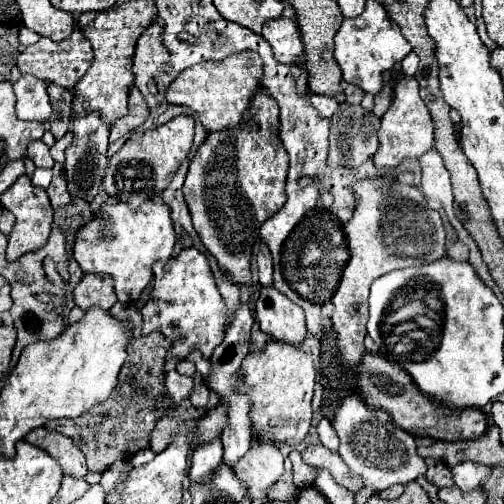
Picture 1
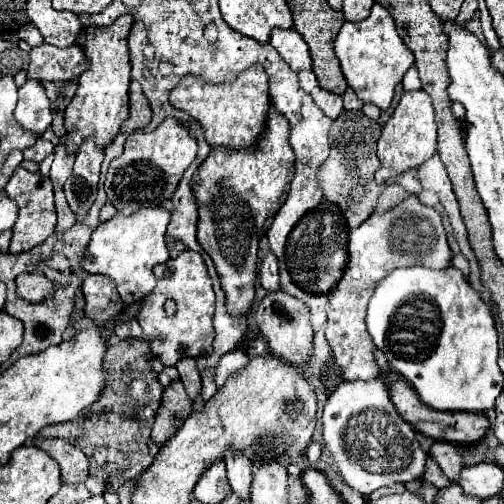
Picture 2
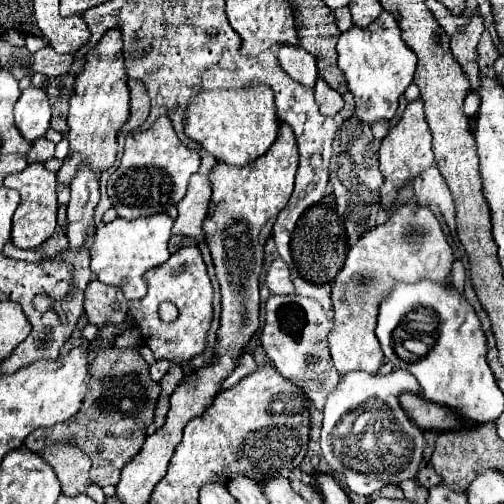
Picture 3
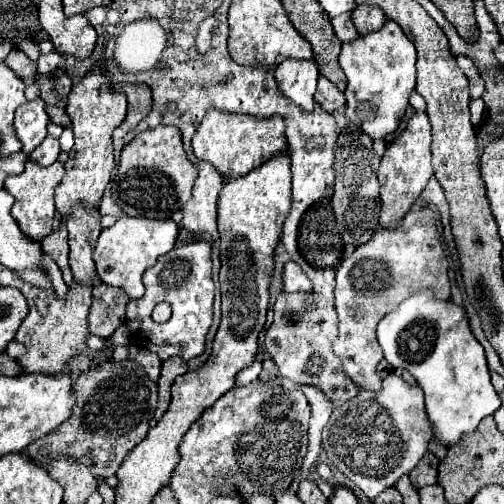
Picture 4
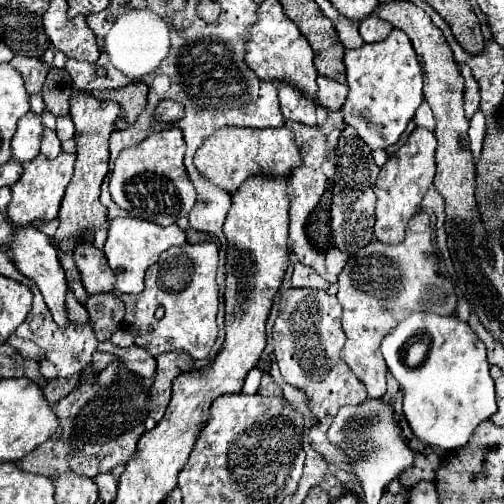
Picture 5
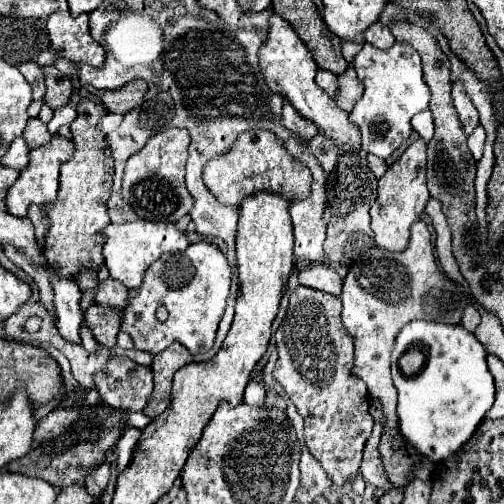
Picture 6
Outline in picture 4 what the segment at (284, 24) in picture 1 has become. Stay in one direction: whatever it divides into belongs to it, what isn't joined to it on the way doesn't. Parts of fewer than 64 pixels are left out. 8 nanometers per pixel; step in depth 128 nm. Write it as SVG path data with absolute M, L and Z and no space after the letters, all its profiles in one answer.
M284 60L274 70L280 94L302 108L304 112L312 112L314 108L314 92L318 80L318 68L314 60Z

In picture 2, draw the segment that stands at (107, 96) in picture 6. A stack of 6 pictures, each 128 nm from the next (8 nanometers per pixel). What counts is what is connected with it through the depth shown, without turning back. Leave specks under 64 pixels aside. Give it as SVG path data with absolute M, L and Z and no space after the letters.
M132 82L130 84L130 116L128 120L122 124L120 132L126 132L126 134L132 134L136 130L142 130L148 126L152 118L152 112L150 112L150 104L140 88L138 82Z

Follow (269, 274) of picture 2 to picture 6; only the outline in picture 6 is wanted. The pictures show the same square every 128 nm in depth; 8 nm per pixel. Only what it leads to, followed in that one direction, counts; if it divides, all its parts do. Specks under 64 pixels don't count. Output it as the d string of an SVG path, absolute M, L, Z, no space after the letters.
M312 264L304 270L300 270L298 280L302 286L322 290L322 292L328 292L332 296L340 296L340 292L342 292L340 276L324 264Z

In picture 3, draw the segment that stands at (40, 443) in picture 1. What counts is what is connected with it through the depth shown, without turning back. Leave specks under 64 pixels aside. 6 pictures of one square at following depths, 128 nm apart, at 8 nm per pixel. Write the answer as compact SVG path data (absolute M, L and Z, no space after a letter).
M52 444L46 448L42 458L54 468L66 496L84 494L90 482L90 460L80 448L70 444Z

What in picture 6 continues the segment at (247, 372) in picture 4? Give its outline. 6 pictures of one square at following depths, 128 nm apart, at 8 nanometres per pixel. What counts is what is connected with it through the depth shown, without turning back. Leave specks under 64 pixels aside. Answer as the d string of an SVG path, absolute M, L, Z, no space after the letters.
M250 382L246 386L246 394L244 394L244 402L250 404L250 406L264 406L264 400L266 400L266 390L262 384L256 384L256 382Z

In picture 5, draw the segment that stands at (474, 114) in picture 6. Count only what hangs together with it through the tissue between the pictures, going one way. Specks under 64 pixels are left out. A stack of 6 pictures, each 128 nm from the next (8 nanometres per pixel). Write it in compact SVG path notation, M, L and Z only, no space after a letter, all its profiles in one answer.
M460 64L460 74L464 76L464 112L466 112L466 118L472 120L472 116L478 110L478 104L480 104L478 82L474 80L468 64Z

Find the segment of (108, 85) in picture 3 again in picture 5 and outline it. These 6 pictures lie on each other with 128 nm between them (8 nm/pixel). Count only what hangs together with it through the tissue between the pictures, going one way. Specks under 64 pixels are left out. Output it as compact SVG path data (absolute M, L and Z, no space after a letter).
M82 92L70 100L70 116L76 124L76 164L74 164L74 174L72 180L66 188L66 194L60 204L58 212L58 230L54 234L54 242L62 244L62 240L74 240L74 242L84 242L90 236L94 238L94 232L98 228L106 230L108 228L108 210L100 204L100 186L108 174L108 138L114 130L114 120L120 114L120 106L102 100L96 100L94 96Z

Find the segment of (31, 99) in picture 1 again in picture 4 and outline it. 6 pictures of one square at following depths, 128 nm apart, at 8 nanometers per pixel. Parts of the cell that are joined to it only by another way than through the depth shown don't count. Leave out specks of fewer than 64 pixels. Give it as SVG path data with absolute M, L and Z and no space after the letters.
M32 100L26 102L16 110L14 118L14 128L16 136L22 142L22 152L26 156L32 154L32 148L36 148L44 138L46 138L46 124L50 122L44 102L42 100Z

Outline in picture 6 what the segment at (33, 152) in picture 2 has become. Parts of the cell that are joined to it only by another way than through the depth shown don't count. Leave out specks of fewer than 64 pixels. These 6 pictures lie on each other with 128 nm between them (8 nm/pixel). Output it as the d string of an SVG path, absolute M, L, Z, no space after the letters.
M30 118L22 136L24 136L28 148L40 148L40 146L48 144L48 140L50 140L50 132L48 132L46 124L40 122L40 118Z

